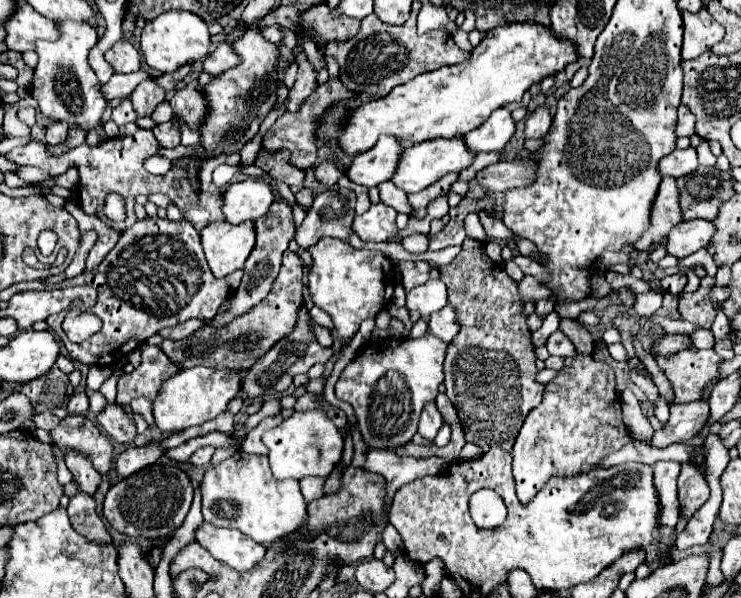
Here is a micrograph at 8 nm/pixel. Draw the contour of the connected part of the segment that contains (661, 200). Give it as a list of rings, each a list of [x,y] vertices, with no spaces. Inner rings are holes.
[[[665,176],[661,180],[661,188],[657,194],[657,200],[653,202],[653,224],[641,240],[637,240],[633,246],[637,250],[651,250],[655,246],[665,244],[669,230],[683,220],[683,212],[679,206],[679,188],[677,180],[673,176]]]

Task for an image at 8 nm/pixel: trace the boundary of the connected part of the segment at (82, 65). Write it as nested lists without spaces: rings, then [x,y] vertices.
[[[59,22],[61,40],[47,42],[39,40],[35,52],[39,54],[39,64],[31,82],[31,96],[41,104],[41,114],[53,122],[65,122],[69,126],[79,126],[85,132],[95,130],[103,122],[107,102],[101,94],[101,82],[97,80],[93,68],[87,64],[87,54],[97,42],[97,32],[85,22]]]

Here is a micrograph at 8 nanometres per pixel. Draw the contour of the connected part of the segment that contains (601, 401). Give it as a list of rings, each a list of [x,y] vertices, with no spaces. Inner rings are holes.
[[[591,356],[565,358],[565,368],[555,380],[545,384],[541,406],[529,412],[511,450],[519,500],[523,504],[531,502],[555,476],[575,478],[597,470],[597,462],[621,450],[627,442],[631,442],[631,434],[621,418],[621,400],[615,392],[613,370]]]

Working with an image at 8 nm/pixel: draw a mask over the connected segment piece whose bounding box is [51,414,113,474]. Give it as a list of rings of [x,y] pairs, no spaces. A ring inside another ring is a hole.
[[[67,414],[61,420],[61,424],[55,430],[51,430],[51,438],[53,438],[53,444],[59,446],[63,452],[69,448],[75,448],[87,454],[93,460],[93,466],[97,472],[105,474],[111,468],[113,448],[107,436],[97,428],[97,424],[93,424],[85,416]]]

